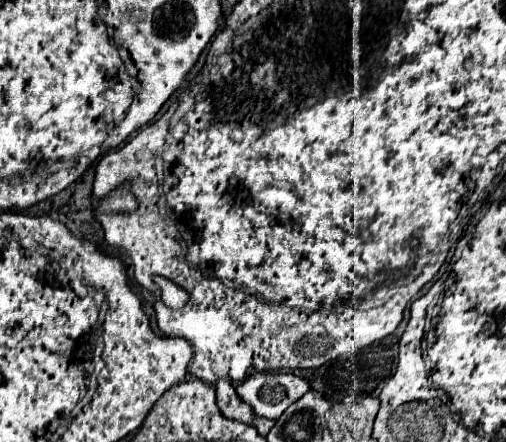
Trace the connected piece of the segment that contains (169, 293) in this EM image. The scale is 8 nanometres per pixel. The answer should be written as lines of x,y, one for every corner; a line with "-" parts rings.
156,276
154,282
160,286
162,300
164,300
166,306
170,306
170,308
182,308
186,304
188,294
184,294
184,290
180,286
176,286
176,284
168,282
166,278
160,278
160,276

